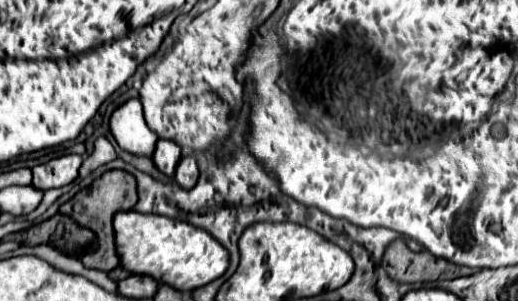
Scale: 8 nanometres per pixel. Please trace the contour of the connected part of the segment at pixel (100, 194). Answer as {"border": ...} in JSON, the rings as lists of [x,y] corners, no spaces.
{"border":[[[106,171],[102,173],[92,185],[90,185],[90,193],[88,189],[78,193],[74,197],[74,201],[66,203],[60,211],[70,215],[80,227],[88,227],[96,233],[98,237],[98,249],[94,253],[82,255],[80,261],[84,263],[84,267],[88,269],[100,269],[100,271],[112,271],[114,267],[120,265],[120,259],[116,255],[116,247],[114,247],[114,229],[112,229],[112,217],[118,211],[130,211],[134,207],[134,203],[138,201],[138,193],[136,193],[136,181],[130,173],[126,171]]]}

